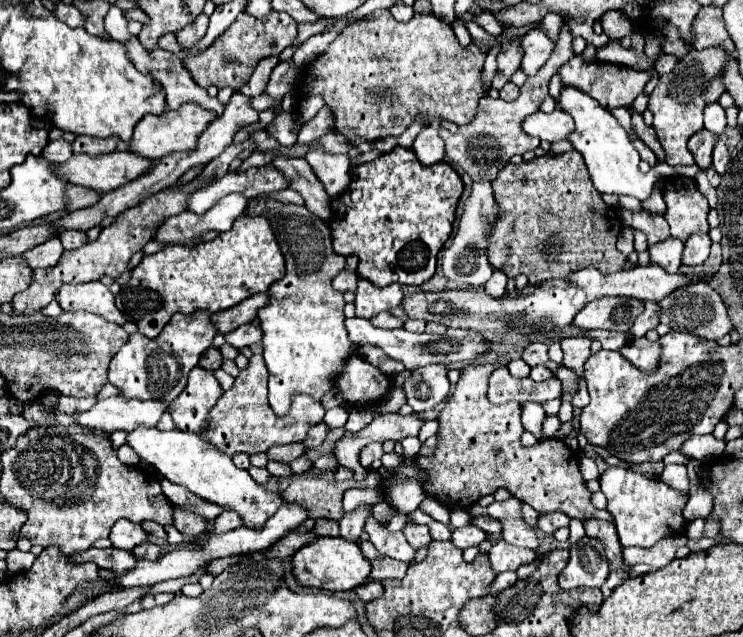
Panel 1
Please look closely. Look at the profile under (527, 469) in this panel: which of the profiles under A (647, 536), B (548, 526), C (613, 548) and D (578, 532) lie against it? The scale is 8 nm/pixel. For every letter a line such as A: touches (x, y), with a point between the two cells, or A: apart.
A: touches (610, 514)
B: touches (558, 511)
C: touches (598, 518)
D: touches (577, 518)

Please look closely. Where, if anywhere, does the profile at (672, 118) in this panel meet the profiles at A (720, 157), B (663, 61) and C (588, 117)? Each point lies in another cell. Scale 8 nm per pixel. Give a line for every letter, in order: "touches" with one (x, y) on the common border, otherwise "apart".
A: apart
B: touches (672, 68)
C: touches (678, 164)

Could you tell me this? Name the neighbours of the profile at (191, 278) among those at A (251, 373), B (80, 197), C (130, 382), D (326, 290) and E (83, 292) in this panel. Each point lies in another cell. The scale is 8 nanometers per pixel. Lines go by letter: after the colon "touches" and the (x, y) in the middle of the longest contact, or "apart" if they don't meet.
A: apart
B: apart
C: touches (170, 319)
D: touches (278, 245)
E: touches (119, 309)

